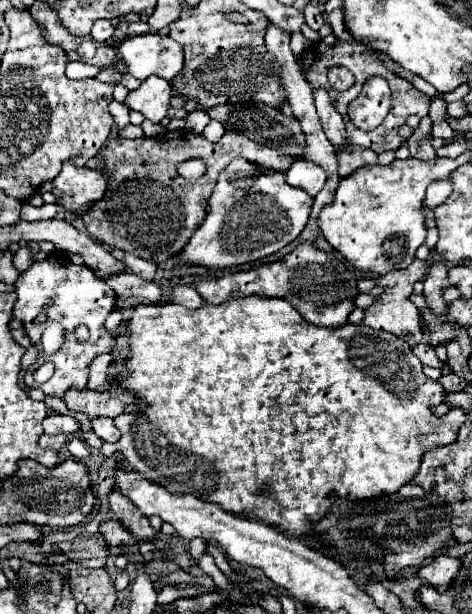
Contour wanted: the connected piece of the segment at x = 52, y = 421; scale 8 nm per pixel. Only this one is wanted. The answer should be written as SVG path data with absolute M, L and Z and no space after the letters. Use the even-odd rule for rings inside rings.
M48 415L42 421L42 425L44 425L46 435L60 435L60 433L72 435L72 433L80 431L80 421L70 415Z

